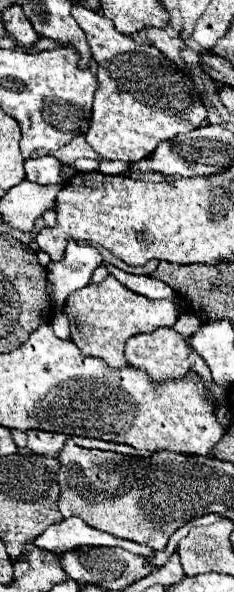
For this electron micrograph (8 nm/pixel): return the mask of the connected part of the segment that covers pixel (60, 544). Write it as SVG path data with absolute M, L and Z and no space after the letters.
M64 518L62 522L52 524L50 528L46 528L34 540L34 544L38 548L52 550L52 552L58 552L58 554L64 554L66 550L72 550L72 548L78 548L78 546L120 546L128 552L142 554L150 564L152 564L152 558L154 558L154 552L150 548L140 546L136 542L120 540L112 534L102 532L102 530L96 530L80 518Z

